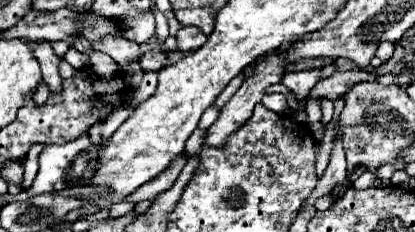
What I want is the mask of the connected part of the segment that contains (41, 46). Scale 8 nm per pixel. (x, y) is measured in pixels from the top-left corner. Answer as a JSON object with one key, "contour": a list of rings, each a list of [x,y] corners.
{"contour":[[[38,40],[36,42],[36,48],[34,48],[34,58],[40,62],[42,78],[50,86],[50,92],[52,94],[60,94],[60,90],[62,90],[62,86],[60,86],[62,84],[62,78],[58,74],[60,58],[54,54],[52,44],[50,42],[44,42],[44,40]]]}

